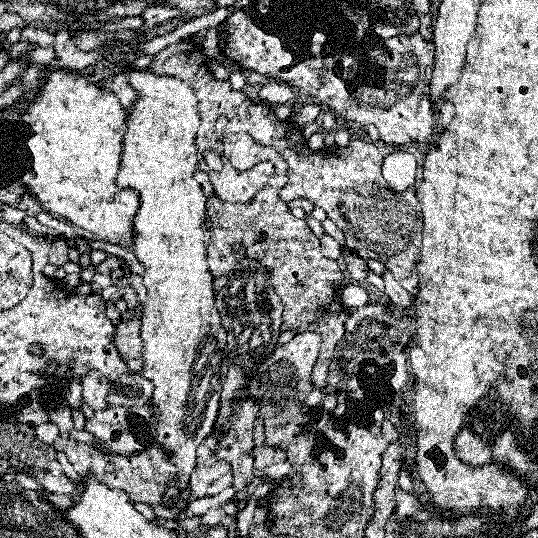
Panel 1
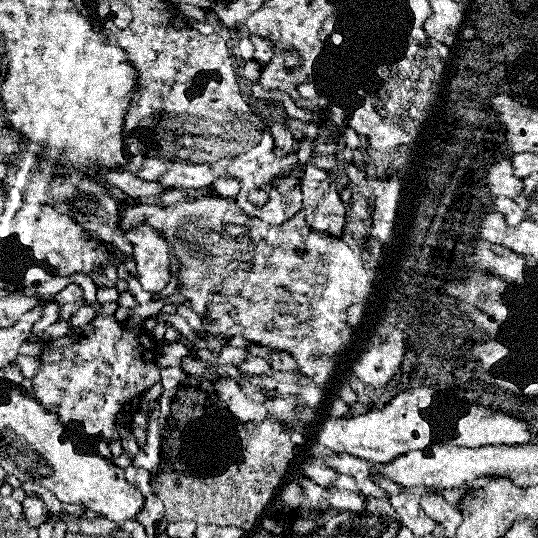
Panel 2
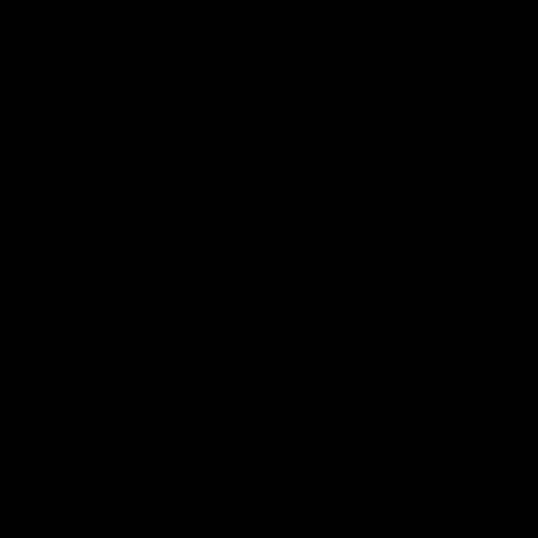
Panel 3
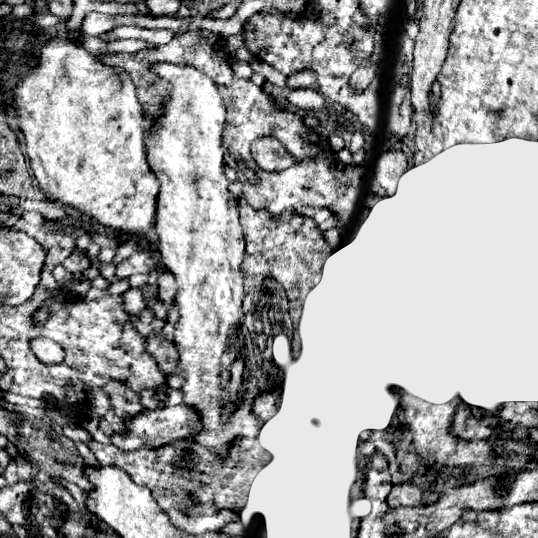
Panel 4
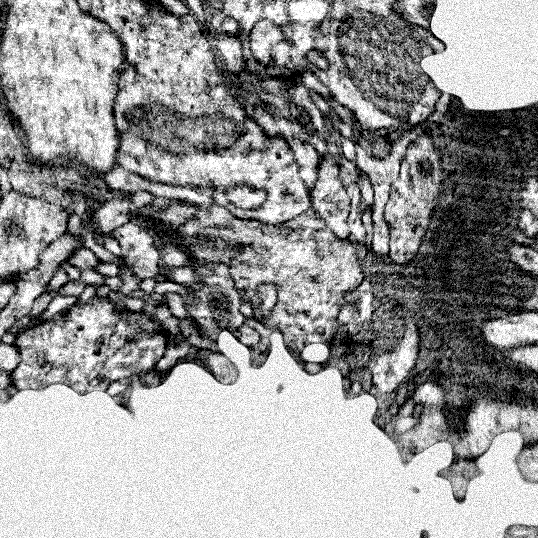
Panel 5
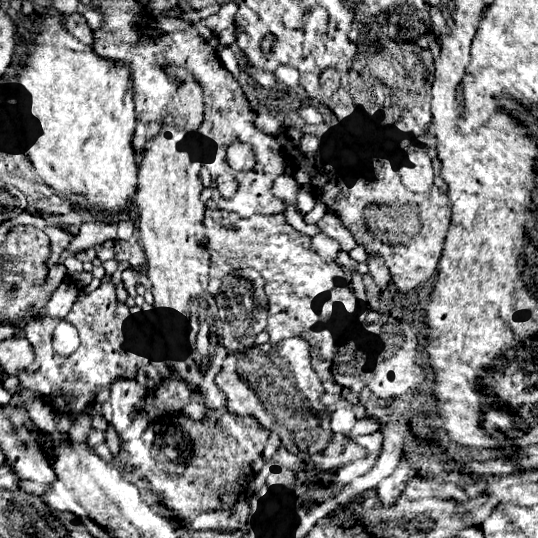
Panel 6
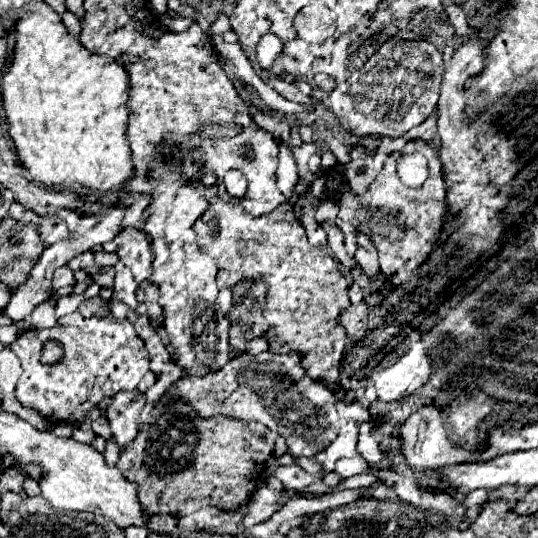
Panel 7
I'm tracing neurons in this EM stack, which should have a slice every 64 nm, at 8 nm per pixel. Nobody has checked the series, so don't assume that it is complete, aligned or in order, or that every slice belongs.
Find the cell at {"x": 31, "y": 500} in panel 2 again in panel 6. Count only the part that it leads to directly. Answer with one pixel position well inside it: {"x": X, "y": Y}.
{"x": 4, "y": 478}

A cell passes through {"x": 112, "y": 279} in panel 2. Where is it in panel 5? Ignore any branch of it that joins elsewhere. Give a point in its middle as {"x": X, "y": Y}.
{"x": 89, "y": 261}

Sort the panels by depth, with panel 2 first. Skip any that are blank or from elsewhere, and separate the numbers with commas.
2, 5, 7, 6, 4, 1

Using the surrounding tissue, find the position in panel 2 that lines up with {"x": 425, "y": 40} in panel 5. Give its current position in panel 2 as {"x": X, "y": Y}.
{"x": 439, "y": 56}

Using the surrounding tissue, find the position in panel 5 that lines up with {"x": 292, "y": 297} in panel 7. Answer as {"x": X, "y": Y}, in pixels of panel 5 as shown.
{"x": 310, "y": 292}

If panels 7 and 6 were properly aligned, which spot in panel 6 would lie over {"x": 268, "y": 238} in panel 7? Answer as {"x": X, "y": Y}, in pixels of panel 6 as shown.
{"x": 262, "y": 241}

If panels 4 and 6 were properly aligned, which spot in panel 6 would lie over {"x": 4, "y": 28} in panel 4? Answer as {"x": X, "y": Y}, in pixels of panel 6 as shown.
{"x": 15, "y": 29}

